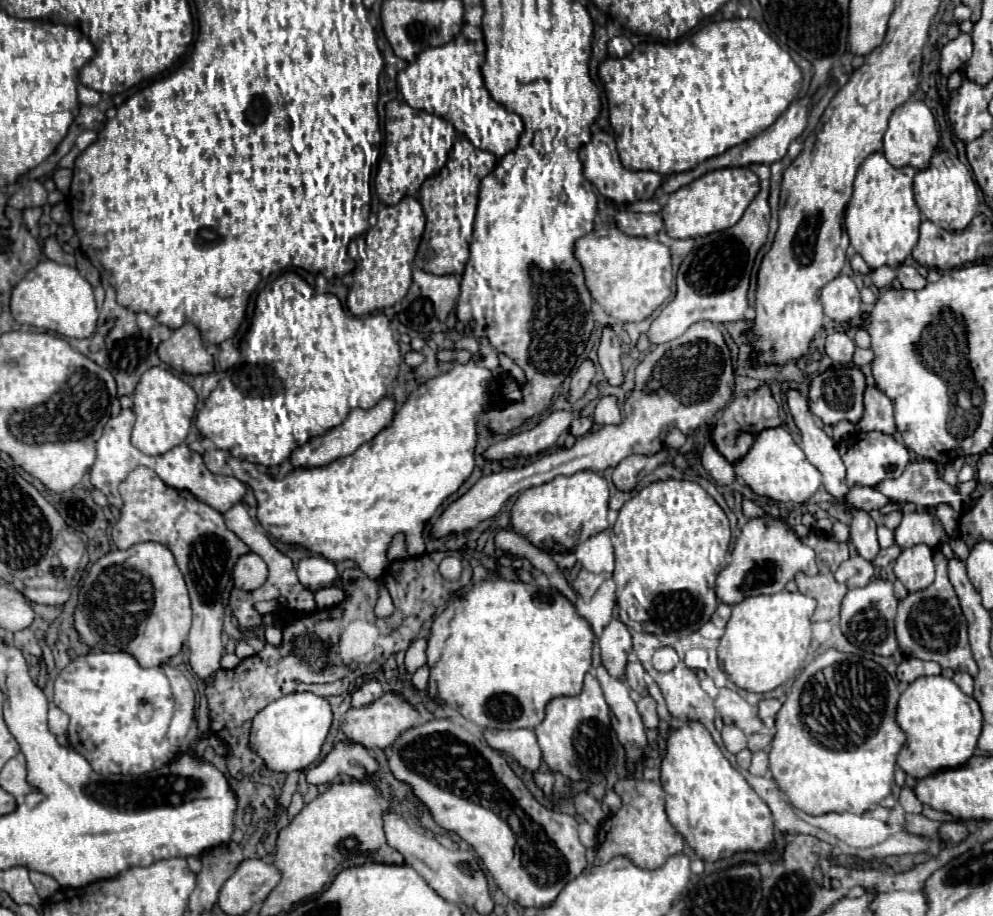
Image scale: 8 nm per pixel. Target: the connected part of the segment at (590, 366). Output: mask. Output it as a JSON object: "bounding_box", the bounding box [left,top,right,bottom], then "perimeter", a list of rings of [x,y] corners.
{"bounding_box":[570,359,596,401],"perimeter":[[[590,359],[582,361],[582,365],[578,367],[576,375],[572,377],[570,401],[578,401],[578,399],[586,393],[586,389],[588,389],[588,385],[590,385],[590,381],[594,379],[594,375],[596,375],[596,365],[594,365]]]}

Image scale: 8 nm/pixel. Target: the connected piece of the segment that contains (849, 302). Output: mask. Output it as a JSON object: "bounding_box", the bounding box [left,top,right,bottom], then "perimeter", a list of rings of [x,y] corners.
{"bounding_box":[822,275,862,323],"perimeter":[[[848,275],[836,277],[822,289],[822,305],[824,313],[838,323],[848,323],[862,313],[860,293]]]}

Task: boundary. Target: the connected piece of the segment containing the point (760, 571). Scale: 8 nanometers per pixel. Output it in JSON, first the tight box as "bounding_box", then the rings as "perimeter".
{"bounding_box":[714,517,818,605],"perimeter":[[[758,517],[750,519],[744,527],[740,537],[736,539],[732,561],[726,569],[720,571],[714,591],[716,597],[726,605],[736,605],[750,595],[770,595],[784,589],[784,585],[794,579],[794,575],[802,571],[806,575],[816,575],[818,567],[814,561],[814,551],[802,543],[802,539],[790,529],[788,523],[782,519],[772,517]]]}

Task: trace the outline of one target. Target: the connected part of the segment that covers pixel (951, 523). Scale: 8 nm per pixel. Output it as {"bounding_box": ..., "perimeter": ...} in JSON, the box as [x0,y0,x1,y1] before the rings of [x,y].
{"bounding_box":[936,505,960,537],"perimeter":[[[938,505],[938,507],[936,507],[936,517],[938,517],[940,523],[944,525],[948,537],[954,537],[954,535],[956,535],[956,523],[958,523],[960,513],[956,513],[950,505]]]}

